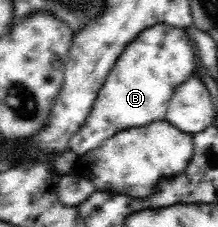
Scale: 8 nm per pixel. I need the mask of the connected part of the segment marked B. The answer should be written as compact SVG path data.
M158 23L142 30L116 59L84 126L70 140L69 150L84 154L102 146L104 140L118 132L164 121L174 92L194 76L197 59L197 51L186 37L185 29Z

